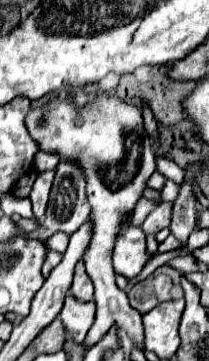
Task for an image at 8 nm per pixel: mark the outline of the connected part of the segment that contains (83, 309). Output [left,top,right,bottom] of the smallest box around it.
[59,295,95,343]

